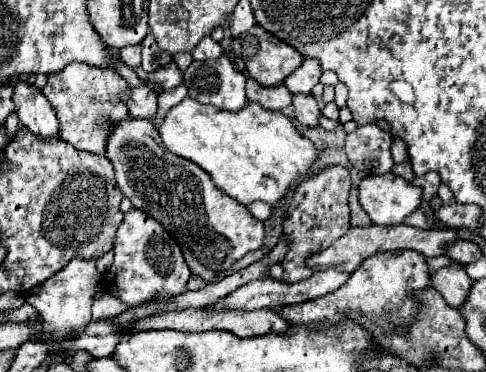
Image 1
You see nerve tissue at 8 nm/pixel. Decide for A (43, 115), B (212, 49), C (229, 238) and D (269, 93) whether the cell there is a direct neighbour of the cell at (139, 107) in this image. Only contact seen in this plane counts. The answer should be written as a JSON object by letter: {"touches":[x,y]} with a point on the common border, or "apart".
{"A":"apart","B":"apart","C":{"touches":[140,117]},"D":"apart"}

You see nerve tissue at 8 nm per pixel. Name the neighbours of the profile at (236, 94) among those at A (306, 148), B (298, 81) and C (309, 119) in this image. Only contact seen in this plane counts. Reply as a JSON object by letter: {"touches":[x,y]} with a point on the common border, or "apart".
{"A":{"touches":[215,105]},"B":"apart","C":"apart"}

